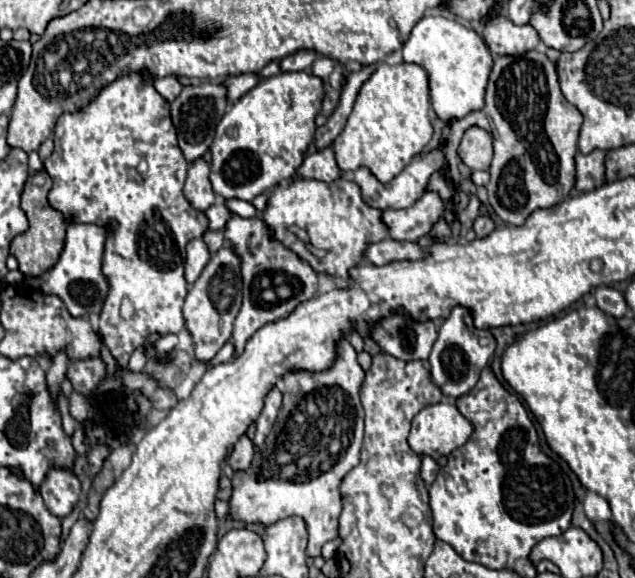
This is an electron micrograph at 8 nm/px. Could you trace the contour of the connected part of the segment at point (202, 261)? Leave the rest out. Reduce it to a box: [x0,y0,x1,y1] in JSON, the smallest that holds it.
[184,239,210,285]

